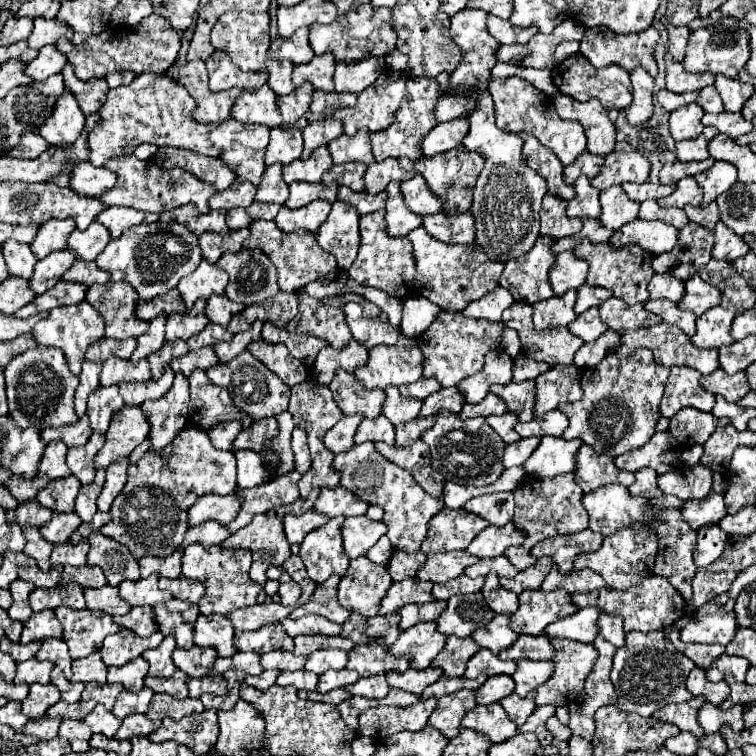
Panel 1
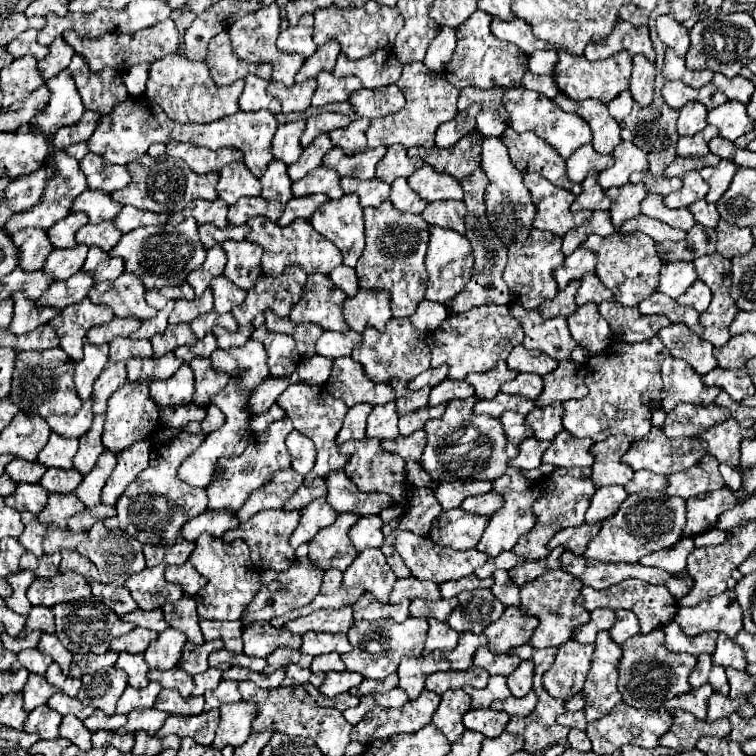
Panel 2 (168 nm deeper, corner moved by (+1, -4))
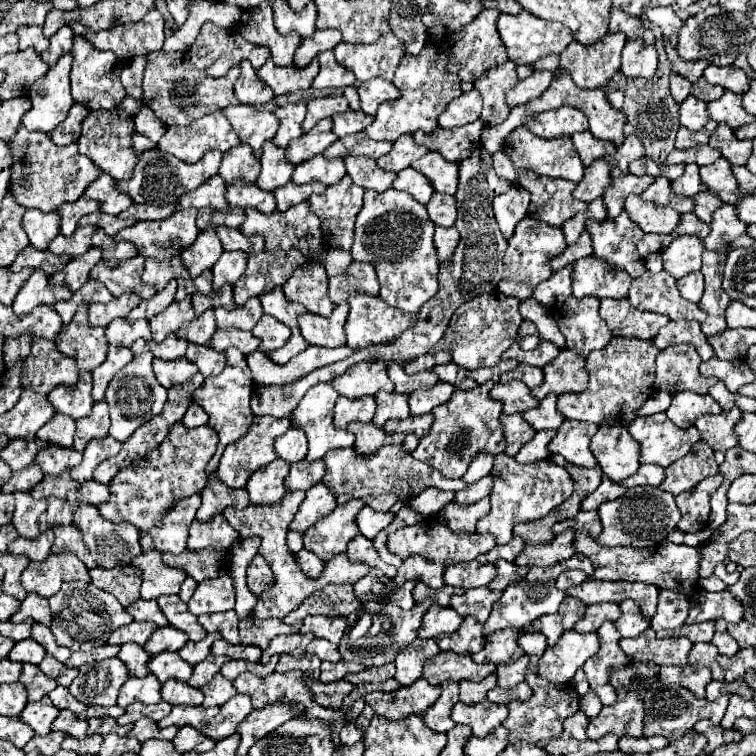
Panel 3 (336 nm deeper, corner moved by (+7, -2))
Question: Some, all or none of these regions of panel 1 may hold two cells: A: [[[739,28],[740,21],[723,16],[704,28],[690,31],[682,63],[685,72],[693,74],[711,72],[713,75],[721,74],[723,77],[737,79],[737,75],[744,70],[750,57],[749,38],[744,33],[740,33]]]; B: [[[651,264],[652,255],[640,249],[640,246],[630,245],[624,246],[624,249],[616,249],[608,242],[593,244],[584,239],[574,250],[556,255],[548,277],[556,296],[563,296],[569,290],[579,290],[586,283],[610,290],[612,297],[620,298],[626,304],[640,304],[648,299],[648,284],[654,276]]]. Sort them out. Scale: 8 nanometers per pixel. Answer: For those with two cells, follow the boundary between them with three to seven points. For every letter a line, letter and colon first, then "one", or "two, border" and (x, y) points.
A: one
B: two, border (572, 250), (587, 265), (586, 282)

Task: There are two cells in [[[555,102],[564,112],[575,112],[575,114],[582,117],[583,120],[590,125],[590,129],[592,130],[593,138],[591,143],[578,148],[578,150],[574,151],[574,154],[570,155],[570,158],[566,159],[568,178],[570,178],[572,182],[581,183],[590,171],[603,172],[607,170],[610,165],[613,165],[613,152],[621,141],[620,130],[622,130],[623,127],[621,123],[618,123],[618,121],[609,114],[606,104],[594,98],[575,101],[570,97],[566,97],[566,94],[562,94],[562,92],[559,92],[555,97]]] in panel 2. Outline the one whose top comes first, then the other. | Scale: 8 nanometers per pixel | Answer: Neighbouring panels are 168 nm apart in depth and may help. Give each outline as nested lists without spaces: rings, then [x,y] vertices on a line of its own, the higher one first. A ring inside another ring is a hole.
[[[562,92],[555,97],[555,102],[564,112],[575,112],[590,125],[593,137],[591,143],[596,152],[613,154],[621,141],[620,130],[623,127],[609,114],[606,104],[594,98],[575,101]]]
[[[589,143],[575,150],[574,154],[566,159],[568,178],[572,182],[581,183],[590,171],[603,172],[613,165],[613,162],[613,154],[599,154],[594,150],[593,144]]]

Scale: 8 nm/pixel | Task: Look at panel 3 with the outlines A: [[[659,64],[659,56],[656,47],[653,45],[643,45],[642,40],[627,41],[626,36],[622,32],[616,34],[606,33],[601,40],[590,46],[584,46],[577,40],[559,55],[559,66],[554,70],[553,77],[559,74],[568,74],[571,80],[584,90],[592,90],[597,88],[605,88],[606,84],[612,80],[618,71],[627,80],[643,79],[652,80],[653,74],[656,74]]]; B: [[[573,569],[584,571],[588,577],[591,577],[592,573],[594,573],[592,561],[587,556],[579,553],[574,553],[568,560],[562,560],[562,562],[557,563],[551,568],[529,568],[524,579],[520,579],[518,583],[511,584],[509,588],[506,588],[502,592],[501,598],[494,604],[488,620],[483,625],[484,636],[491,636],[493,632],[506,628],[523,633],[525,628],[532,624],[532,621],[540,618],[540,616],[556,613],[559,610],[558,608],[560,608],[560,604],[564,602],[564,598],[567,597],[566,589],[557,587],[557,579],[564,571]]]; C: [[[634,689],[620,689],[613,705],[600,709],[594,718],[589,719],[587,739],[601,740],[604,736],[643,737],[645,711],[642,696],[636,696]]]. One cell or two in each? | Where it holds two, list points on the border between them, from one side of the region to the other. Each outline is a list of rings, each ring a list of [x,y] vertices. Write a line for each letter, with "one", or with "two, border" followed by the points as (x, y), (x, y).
A: two, border (626, 40), (620, 55), (620, 70)
B: one
C: one

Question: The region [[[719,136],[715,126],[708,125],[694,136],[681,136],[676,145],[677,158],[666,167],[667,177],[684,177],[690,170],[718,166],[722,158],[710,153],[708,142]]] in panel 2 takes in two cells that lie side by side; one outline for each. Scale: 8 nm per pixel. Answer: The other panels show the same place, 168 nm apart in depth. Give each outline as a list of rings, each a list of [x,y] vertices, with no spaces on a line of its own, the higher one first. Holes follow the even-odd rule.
[[[708,125],[702,132],[694,134],[694,136],[681,136],[676,145],[677,156],[695,157],[705,156],[710,153],[708,142],[719,136],[715,126]]]
[[[713,153],[695,157],[677,156],[677,158],[675,158],[668,167],[666,167],[664,174],[667,177],[684,177],[684,175],[687,172],[690,172],[690,170],[700,171],[705,167],[718,166],[721,160],[722,158]]]

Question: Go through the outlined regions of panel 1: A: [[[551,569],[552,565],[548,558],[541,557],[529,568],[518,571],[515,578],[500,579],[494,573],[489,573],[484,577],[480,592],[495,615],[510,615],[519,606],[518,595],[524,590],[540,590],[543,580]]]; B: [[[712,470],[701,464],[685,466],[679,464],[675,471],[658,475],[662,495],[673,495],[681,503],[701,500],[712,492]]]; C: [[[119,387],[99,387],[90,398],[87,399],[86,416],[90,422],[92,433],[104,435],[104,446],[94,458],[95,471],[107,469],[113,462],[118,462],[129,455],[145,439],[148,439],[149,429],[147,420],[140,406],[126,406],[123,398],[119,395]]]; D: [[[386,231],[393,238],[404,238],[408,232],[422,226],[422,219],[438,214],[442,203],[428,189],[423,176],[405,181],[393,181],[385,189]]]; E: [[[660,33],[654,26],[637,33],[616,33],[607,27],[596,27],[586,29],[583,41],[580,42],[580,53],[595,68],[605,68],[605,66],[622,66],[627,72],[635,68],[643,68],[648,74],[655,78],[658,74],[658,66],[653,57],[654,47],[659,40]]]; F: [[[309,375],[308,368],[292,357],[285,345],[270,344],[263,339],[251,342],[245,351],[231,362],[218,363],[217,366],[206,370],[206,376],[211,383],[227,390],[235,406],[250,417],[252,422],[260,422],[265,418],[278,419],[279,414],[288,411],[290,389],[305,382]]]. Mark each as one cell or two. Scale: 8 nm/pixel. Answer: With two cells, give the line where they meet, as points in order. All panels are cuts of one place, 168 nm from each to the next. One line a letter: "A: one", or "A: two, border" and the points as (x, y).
A: two, border (500, 579), (499, 584), (501, 586), (517, 595)
B: one
C: two, border (124, 405), (110, 419), (110, 424), (104, 435)
D: two, border (400, 182), (399, 192), (402, 195), (404, 205), (421, 219)
E: one
F: two, border (246, 348), (253, 357), (270, 369), (289, 389)

